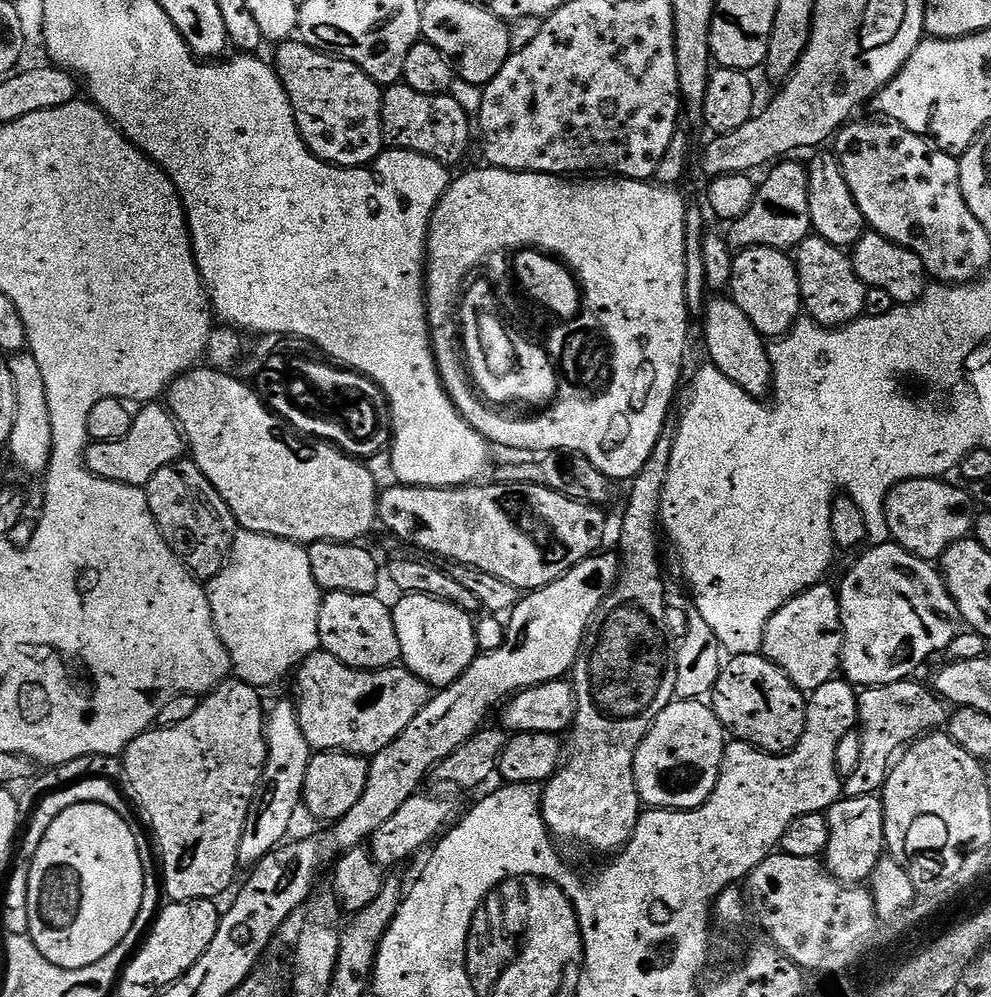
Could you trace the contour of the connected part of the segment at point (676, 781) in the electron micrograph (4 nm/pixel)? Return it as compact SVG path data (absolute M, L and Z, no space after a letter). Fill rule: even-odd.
M673 699L644 735L634 758L634 782L649 809L687 810L702 806L718 782L726 733L704 700Z

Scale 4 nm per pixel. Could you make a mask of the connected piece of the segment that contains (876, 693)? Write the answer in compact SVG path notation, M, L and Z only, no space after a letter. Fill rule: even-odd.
M912 678L899 680L886 686L865 688L859 693L860 753L856 756L856 765L853 766L852 773L849 776L847 773L843 777L844 796L877 795L883 789L888 769L897 753L909 742L939 729L945 723L945 705L927 687L924 689L922 685L915 684L914 681L915 679Z

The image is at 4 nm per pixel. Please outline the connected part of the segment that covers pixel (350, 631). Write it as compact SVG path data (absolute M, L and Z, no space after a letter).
M329 592L321 599L318 634L323 651L351 668L375 670L391 668L400 660L398 634L394 630L392 608L379 600L379 595L359 596Z

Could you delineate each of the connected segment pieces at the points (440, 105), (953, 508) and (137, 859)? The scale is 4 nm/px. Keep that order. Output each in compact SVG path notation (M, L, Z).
M406 83L385 87L380 102L380 121L385 145L401 148L434 158L445 166L453 166L468 152L468 139L473 139L474 128L468 125L470 113L454 102L451 94L431 96L418 94Z
M943 479L907 480L895 484L884 499L888 535L908 552L929 562L939 561L954 542L965 539L974 528L974 501L967 491L944 484Z
M75 804L62 810L62 814L58 814L58 818L50 822L50 830L46 830L30 866L27 935L32 937L34 946L38 946L41 954L50 962L54 962L54 966L62 966L66 970L82 970L86 966L94 966L98 958L106 958L106 954L110 954L119 944L129 939L127 936L131 934L132 927L140 916L140 907L144 904L144 860L140 857L140 844L136 839L137 833L132 832L125 820L105 804Z

